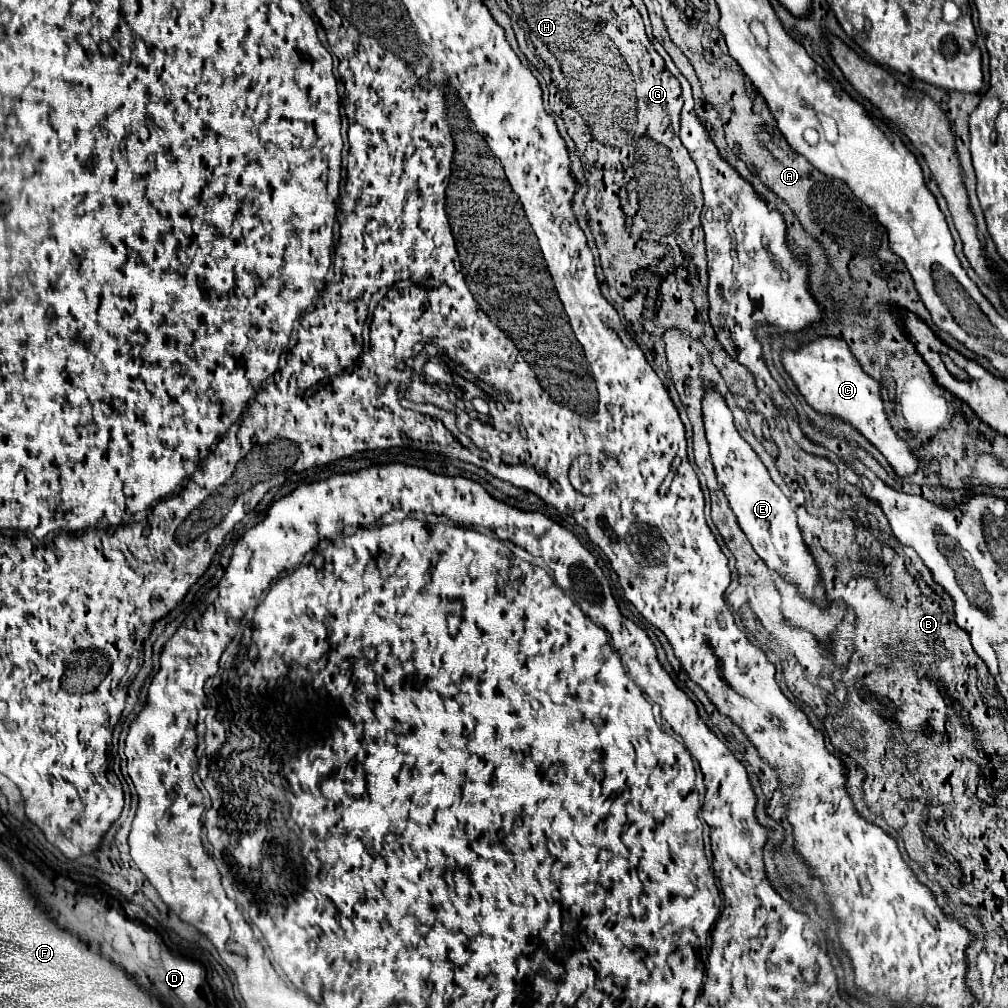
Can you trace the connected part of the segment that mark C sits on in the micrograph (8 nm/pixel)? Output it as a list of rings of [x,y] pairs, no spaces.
[[[822,337],[808,345],[802,345],[798,351],[784,351],[782,363],[788,375],[794,379],[798,391],[806,397],[806,401],[820,413],[838,415],[850,421],[878,451],[888,459],[888,463],[896,469],[900,477],[912,475],[918,469],[918,459],[908,447],[908,443],[894,435],[880,397],[880,387],[874,379],[870,379],[858,361],[854,361],[848,345],[842,339]]]

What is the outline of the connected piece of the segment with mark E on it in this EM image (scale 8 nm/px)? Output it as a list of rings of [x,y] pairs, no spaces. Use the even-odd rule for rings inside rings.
[[[712,383],[704,385],[704,399],[702,399],[702,413],[706,425],[706,439],[710,445],[710,457],[714,463],[716,479],[720,489],[724,491],[732,513],[738,519],[740,529],[752,543],[758,557],[774,571],[784,575],[790,583],[798,585],[798,591],[806,599],[814,599],[820,605],[826,605],[824,587],[820,583],[818,569],[814,559],[808,555],[808,549],[802,541],[802,533],[796,525],[794,509],[788,497],[780,491],[780,487],[772,481],[768,469],[758,459],[754,449],[740,437],[730,407],[726,405],[724,397],[716,391]]]

